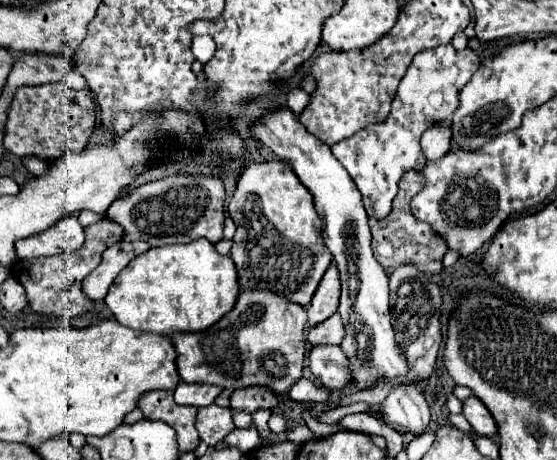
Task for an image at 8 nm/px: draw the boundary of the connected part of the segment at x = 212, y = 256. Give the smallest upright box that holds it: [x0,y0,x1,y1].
[106,238,240,336]

